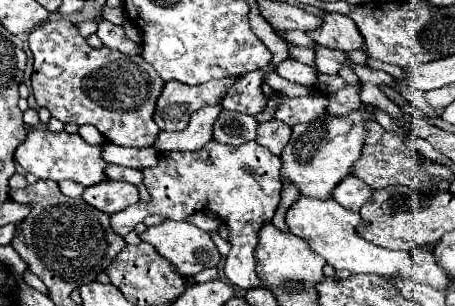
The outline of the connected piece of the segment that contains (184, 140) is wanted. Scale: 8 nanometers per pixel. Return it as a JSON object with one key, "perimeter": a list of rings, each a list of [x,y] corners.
{"perimeter":[[[205,106],[197,112],[191,114],[189,126],[181,132],[159,132],[153,148],[159,152],[169,152],[169,150],[199,150],[203,148],[213,136],[211,136],[211,126],[217,120],[221,108],[215,106]]]}

